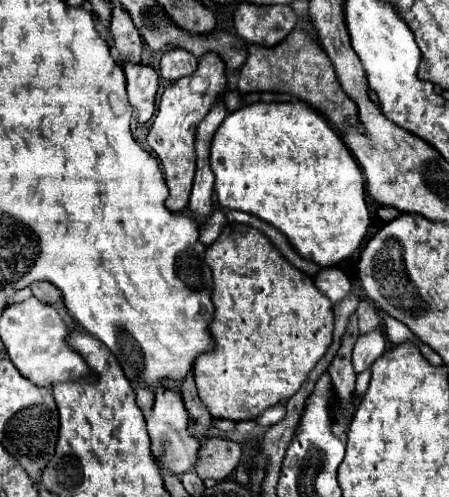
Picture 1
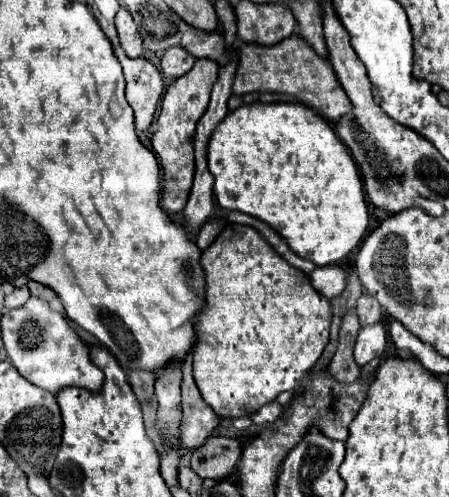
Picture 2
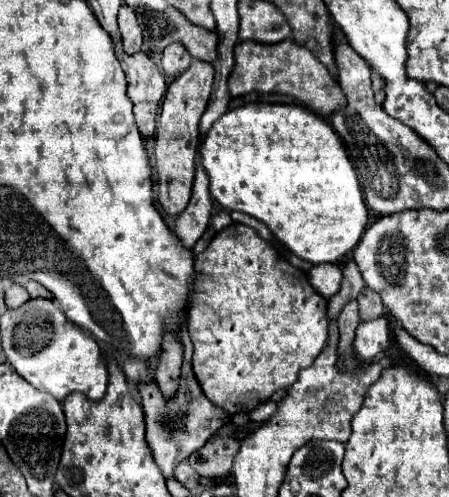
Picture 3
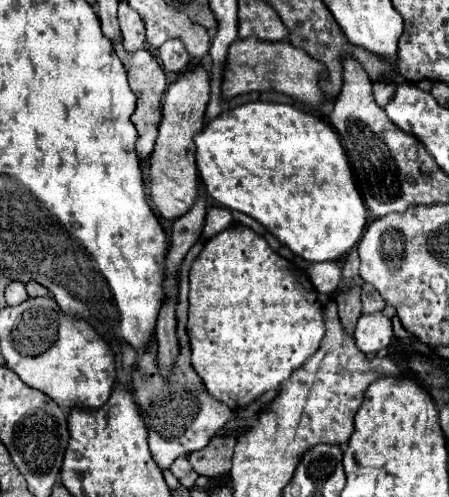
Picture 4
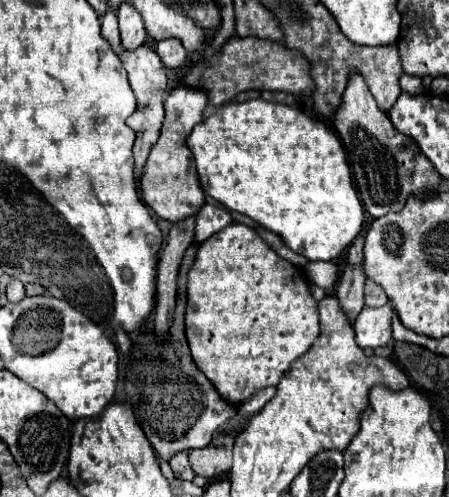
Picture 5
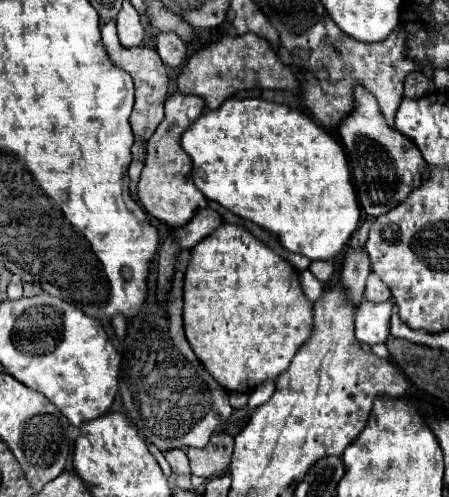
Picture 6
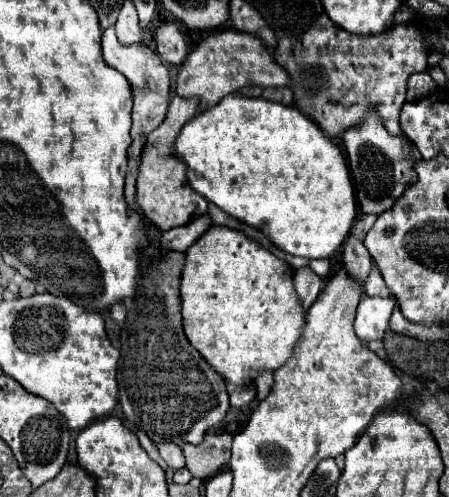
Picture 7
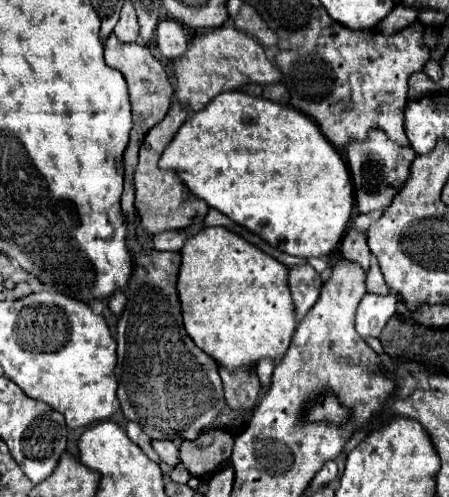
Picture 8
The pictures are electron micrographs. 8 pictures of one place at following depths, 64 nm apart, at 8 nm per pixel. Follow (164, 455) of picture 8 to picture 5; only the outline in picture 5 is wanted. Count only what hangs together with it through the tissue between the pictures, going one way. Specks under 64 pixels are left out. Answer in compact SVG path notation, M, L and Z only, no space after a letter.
M186 452L174 454L168 462L170 462L170 466L172 466L176 478L180 478L180 480L192 480L192 478L194 478L194 472L192 472L192 468L190 468L188 454L186 454Z

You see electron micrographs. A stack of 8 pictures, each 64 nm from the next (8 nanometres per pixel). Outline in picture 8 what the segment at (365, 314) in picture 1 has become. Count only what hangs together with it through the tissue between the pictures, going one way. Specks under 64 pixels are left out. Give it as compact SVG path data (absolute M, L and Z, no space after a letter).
M372 256L372 262L370 262L366 286L368 286L368 292L374 292L374 294L388 294L388 292L390 292L390 288L388 288L386 282L384 282L384 276L382 276L382 272L380 272L378 260L376 260L374 256Z

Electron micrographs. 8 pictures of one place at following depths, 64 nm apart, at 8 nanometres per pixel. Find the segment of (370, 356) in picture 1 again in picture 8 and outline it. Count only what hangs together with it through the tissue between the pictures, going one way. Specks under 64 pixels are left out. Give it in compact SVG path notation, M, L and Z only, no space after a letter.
M366 292L358 304L356 332L362 338L368 338L368 336L378 338L384 324L396 314L396 302L398 302L396 294L380 296L380 294Z

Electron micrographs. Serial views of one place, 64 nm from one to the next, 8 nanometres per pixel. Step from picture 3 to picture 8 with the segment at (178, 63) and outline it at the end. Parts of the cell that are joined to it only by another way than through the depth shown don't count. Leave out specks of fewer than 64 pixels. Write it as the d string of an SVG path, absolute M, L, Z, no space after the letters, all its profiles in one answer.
M162 20L158 24L158 48L168 58L174 60L176 56L182 56L188 50L188 38L180 22L176 20Z

